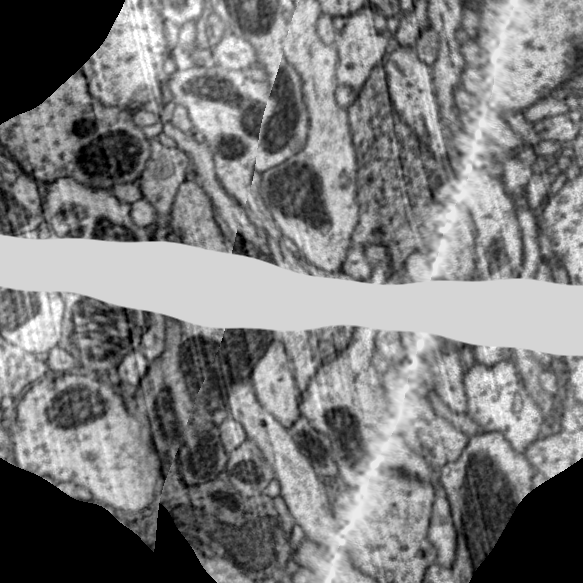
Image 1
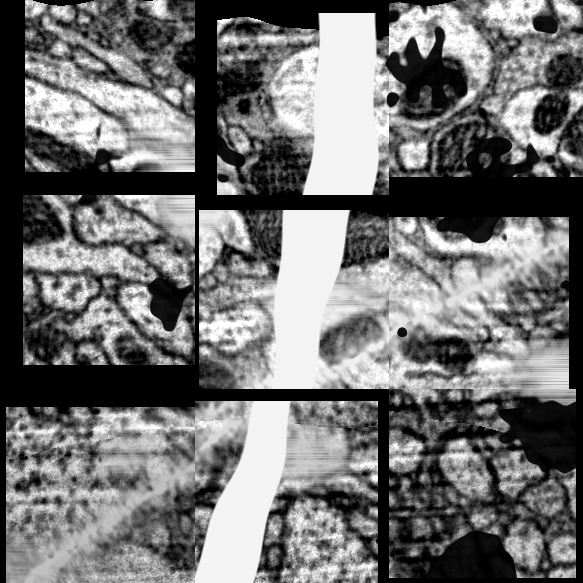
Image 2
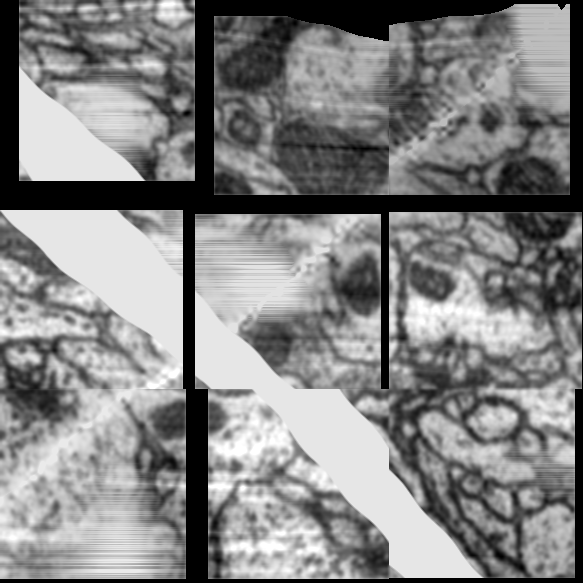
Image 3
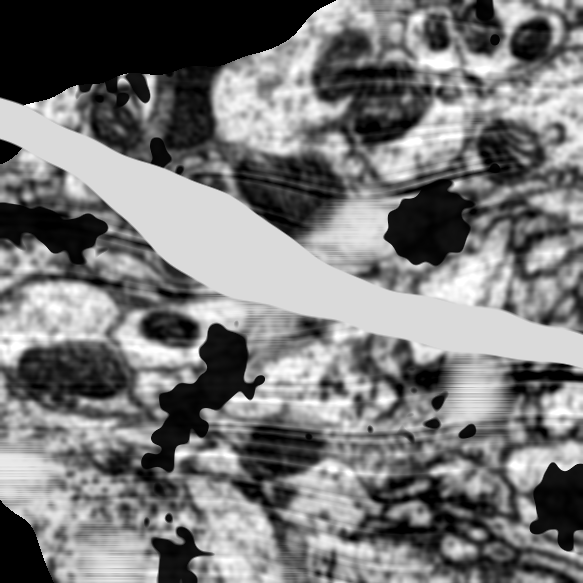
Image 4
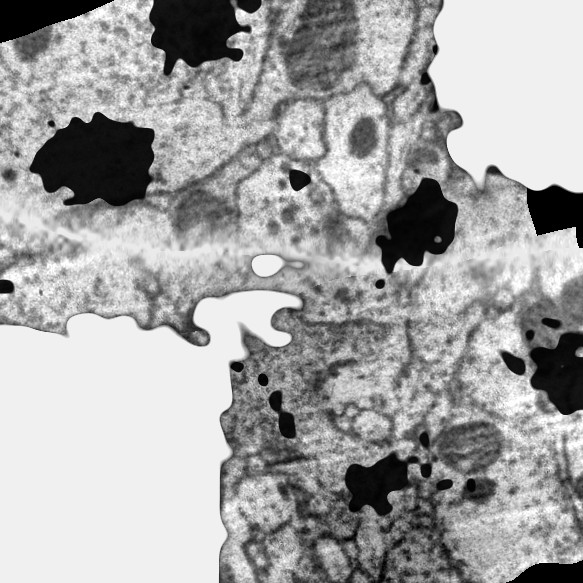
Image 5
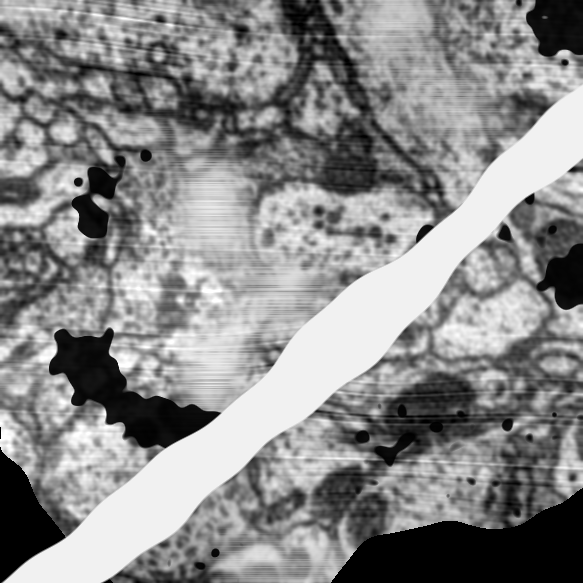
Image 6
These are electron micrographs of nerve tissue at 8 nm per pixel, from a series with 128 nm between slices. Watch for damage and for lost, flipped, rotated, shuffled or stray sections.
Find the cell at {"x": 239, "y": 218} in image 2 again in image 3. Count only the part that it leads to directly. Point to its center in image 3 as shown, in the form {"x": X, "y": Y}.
{"x": 248, "y": 164}

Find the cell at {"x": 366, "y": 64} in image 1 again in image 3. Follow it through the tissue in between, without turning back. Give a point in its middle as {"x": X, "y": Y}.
{"x": 497, "y": 462}

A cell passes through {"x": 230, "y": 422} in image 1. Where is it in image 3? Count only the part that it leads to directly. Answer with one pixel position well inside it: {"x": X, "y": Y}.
{"x": 260, "y": 105}

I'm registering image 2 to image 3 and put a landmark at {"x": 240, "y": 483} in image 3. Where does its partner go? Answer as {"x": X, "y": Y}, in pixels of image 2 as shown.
{"x": 300, "y": 487}

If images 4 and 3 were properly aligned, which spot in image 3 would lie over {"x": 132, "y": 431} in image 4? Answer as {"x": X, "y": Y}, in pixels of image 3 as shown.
{"x": 48, "y": 331}

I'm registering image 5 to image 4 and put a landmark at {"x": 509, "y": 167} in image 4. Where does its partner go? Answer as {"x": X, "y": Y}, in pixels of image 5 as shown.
{"x": 449, "y": 443}

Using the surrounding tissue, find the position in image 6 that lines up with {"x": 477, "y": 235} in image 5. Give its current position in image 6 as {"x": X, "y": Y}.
{"x": 441, "y": 461}

